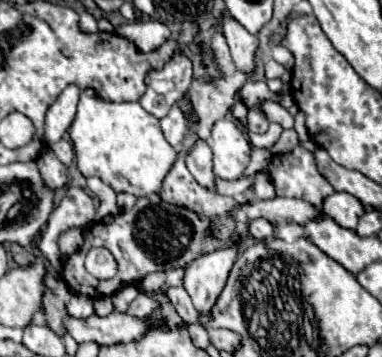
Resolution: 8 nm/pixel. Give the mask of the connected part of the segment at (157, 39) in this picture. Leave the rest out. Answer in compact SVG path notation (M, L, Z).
M153 19L136 20L126 26L118 26L116 34L134 42L142 52L155 50L170 38L169 28L164 23Z

